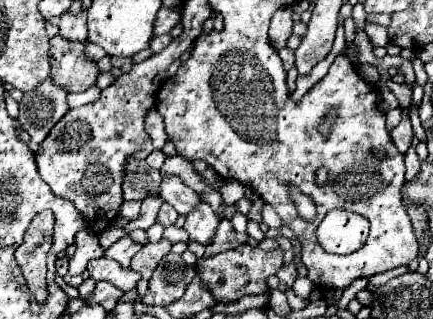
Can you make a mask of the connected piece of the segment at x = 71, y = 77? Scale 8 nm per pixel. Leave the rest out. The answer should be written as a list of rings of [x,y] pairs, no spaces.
[[[60,34],[50,38],[50,66],[54,82],[64,84],[68,92],[88,90],[100,74],[96,62],[86,58],[84,44],[66,40]]]

